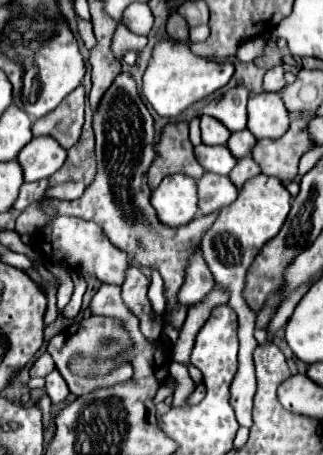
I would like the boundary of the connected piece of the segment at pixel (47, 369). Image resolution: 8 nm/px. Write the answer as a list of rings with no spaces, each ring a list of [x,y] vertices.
[[[44,352],[34,364],[32,364],[32,368],[30,368],[30,376],[46,376],[46,374],[50,374],[54,370],[54,360],[52,360],[52,356],[48,354],[48,352]]]

